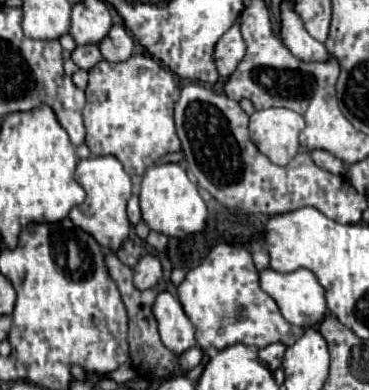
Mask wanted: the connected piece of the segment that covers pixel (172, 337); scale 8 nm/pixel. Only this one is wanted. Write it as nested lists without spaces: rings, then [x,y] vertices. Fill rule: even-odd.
[[[161,291],[155,305],[153,315],[159,323],[159,335],[163,345],[173,351],[175,355],[185,353],[187,349],[195,347],[195,327],[191,325],[189,317],[185,315],[181,303],[177,297],[173,297],[169,291]]]

